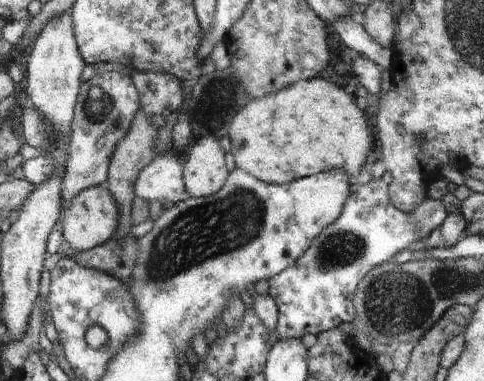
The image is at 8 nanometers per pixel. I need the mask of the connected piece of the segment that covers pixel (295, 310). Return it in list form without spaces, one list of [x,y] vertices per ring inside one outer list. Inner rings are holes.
[[[372,179],[368,183],[360,184],[352,181],[350,194],[344,208],[334,224],[324,228],[312,244],[302,253],[302,256],[292,266],[270,279],[270,295],[275,300],[278,310],[276,329],[278,339],[302,338],[307,334],[320,334],[332,330],[342,323],[352,323],[356,318],[353,296],[362,277],[376,265],[389,261],[414,242],[428,238],[427,232],[412,220],[412,216],[396,208],[389,200],[389,185],[383,179]]]

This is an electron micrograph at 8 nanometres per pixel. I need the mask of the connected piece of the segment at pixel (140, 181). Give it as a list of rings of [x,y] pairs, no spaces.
[[[166,150],[146,168],[135,182],[135,196],[164,204],[176,204],[187,198],[184,184],[183,156]]]

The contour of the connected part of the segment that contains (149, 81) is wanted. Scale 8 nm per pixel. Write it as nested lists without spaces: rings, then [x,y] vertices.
[[[136,70],[132,74],[132,80],[143,100],[142,112],[148,116],[163,114],[167,117],[172,112],[183,109],[185,92],[179,78],[168,73]]]

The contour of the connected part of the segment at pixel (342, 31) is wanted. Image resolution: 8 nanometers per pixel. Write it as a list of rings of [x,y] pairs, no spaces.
[[[346,16],[346,18],[338,20],[338,22],[334,22],[332,26],[334,26],[340,40],[357,55],[362,55],[364,58],[371,60],[381,69],[389,68],[390,64],[392,64],[391,49],[378,46],[359,23],[358,17]]]

